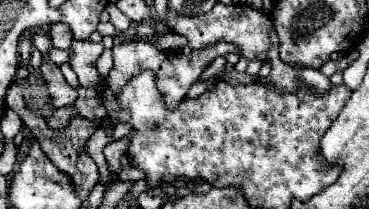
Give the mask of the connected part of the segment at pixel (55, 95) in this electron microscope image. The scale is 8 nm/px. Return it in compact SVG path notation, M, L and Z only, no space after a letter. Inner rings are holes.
M42 60L42 78L48 86L48 96L50 96L52 106L60 108L60 106L68 106L76 100L76 88L68 86L60 68L52 60Z

